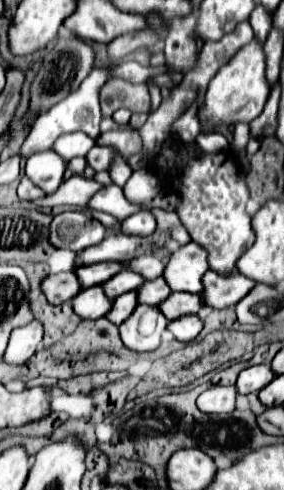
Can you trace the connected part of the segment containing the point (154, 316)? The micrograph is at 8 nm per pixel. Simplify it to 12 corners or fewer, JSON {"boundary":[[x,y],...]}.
{"boundary":[[137,305],[119,325],[125,347],[159,347],[167,319],[157,307]]}

